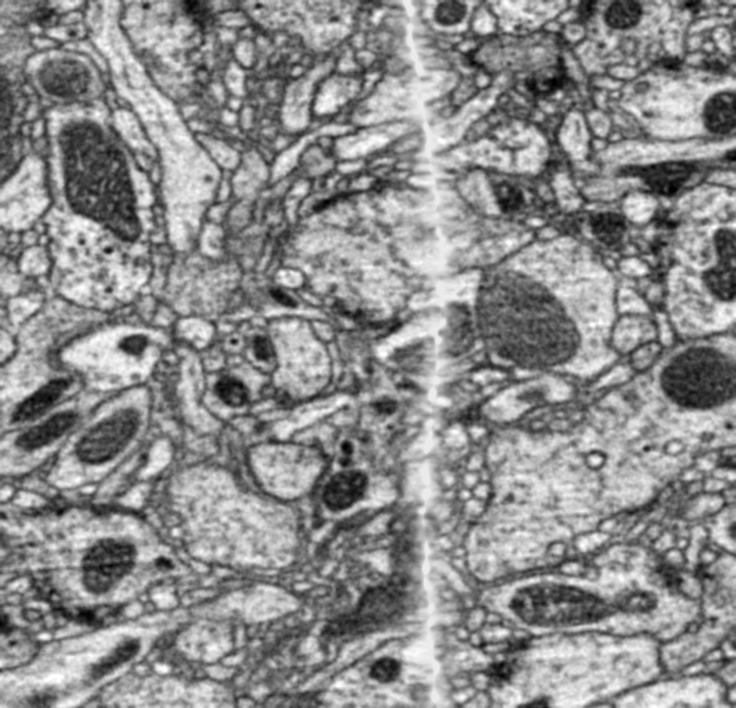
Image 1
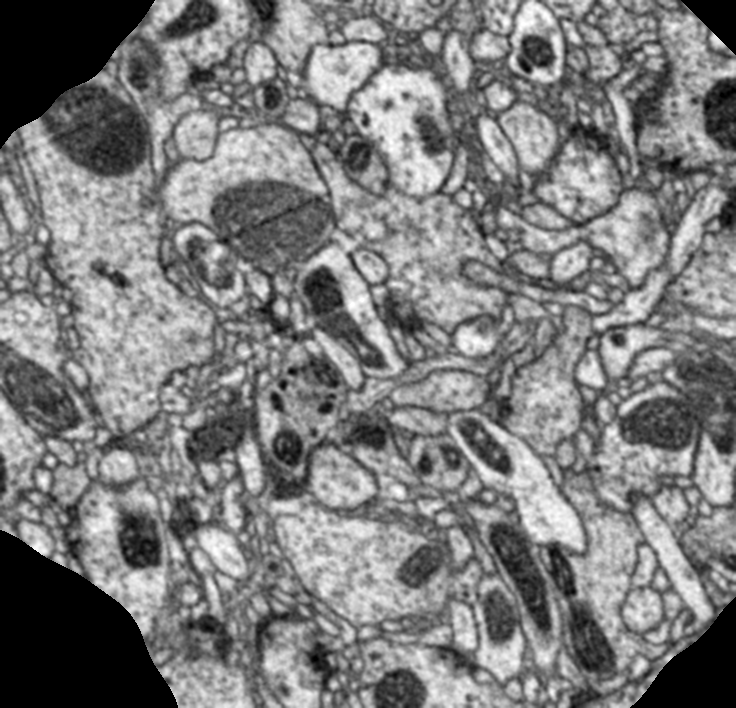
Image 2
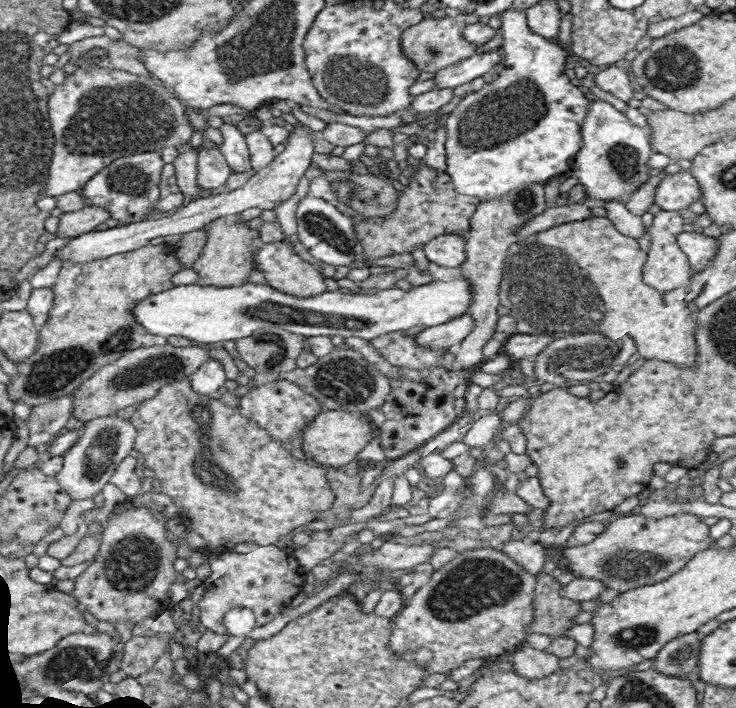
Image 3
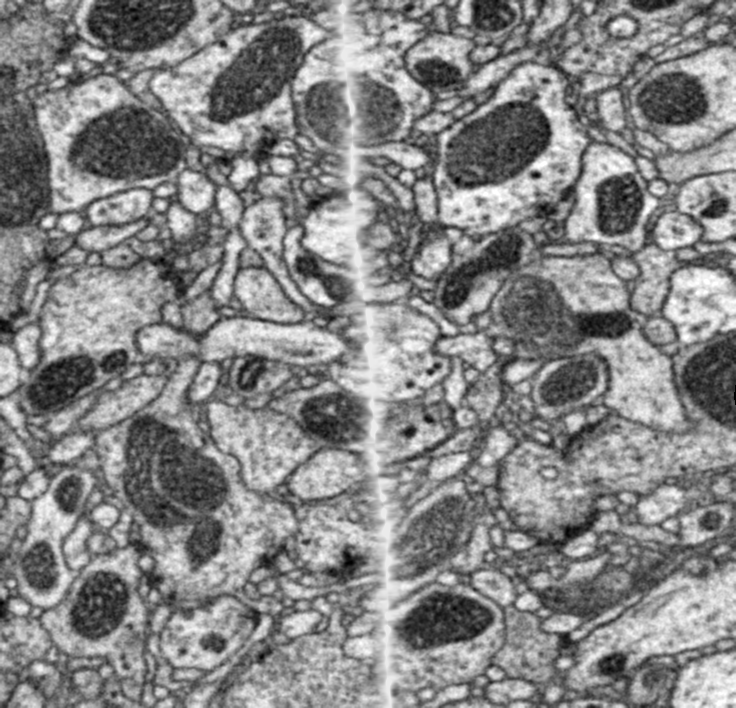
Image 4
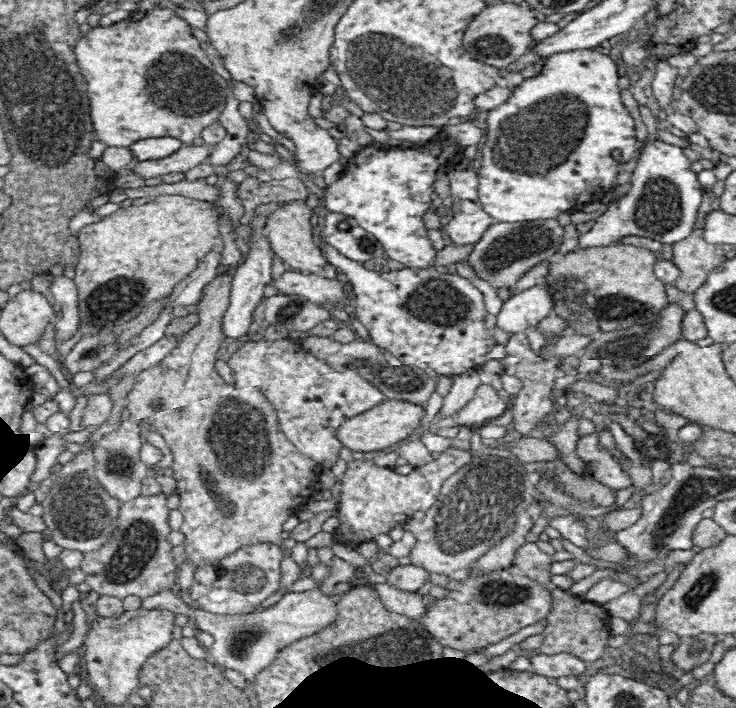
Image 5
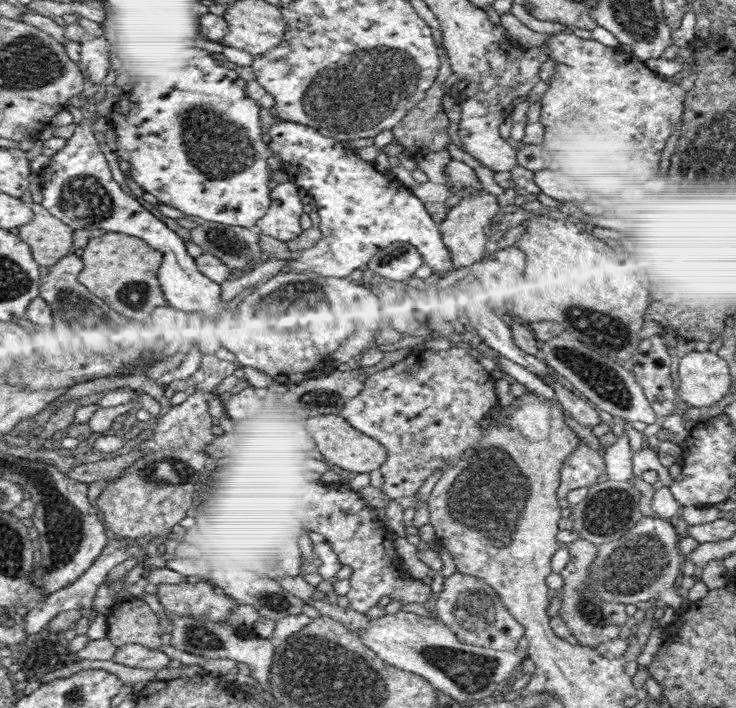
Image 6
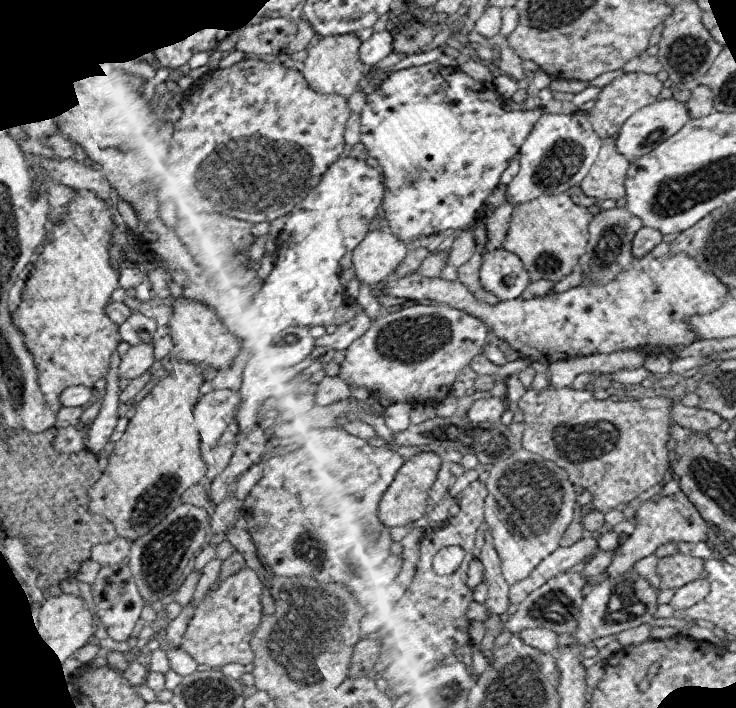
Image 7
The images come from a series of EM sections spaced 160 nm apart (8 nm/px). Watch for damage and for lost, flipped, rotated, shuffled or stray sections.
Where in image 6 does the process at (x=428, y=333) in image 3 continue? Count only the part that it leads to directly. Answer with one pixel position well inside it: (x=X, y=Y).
(x=78, y=187)

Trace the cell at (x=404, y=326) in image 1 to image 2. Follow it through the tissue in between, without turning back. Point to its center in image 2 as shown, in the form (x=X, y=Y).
(x=336, y=296)

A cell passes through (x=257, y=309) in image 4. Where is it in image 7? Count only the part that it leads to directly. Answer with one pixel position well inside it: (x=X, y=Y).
(x=196, y=333)

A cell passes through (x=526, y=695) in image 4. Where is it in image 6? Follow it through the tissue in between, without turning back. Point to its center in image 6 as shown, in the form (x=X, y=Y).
(x=137, y=657)

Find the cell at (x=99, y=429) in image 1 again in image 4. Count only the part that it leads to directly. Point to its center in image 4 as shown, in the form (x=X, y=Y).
(x=44, y=579)

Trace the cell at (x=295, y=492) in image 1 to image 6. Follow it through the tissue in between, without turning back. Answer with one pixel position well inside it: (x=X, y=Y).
(x=344, y=446)

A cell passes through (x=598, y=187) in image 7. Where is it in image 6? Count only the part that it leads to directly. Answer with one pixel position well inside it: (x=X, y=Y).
(x=51, y=239)

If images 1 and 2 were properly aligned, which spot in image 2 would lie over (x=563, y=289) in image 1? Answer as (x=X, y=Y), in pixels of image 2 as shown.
(x=270, y=175)

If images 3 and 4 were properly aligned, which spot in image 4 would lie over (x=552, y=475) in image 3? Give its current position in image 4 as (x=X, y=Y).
(x=511, y=513)

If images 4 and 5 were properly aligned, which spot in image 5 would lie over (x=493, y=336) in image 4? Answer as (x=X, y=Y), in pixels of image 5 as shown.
(x=522, y=316)

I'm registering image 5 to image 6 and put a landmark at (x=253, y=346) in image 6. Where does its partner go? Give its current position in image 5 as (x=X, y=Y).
(x=472, y=343)

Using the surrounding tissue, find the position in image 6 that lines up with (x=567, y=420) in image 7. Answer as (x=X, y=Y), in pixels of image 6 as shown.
(x=164, y=443)

